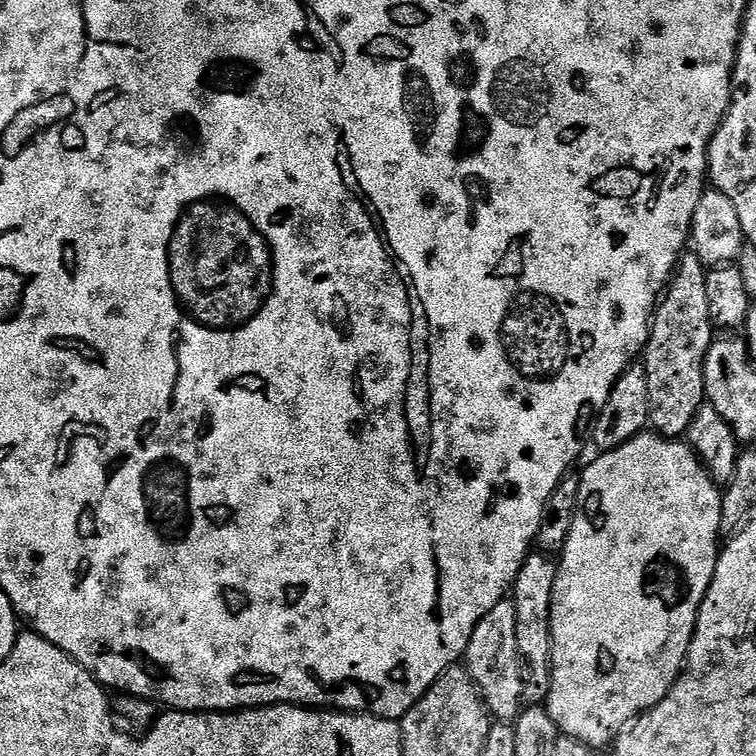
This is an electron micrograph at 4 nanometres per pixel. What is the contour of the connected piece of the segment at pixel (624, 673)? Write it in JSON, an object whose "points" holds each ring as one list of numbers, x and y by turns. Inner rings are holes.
{"points":[[645,430,639,436,630,438,630,442,609,452,600,452,597,457,585,472,579,473,580,493,578,510,574,514,574,526,570,526,570,538,566,538,566,546,558,556,552,595,552,685,546,701,549,716,557,724,559,731,587,744,592,750,602,747,603,744,611,745,636,717,658,706,658,702,662,702,662,698,666,698,668,691,676,685,676,679,684,670,684,661,688,659,698,610,714,578,716,559,720,557,722,547,721,489,710,478,710,474,687,443]]}

